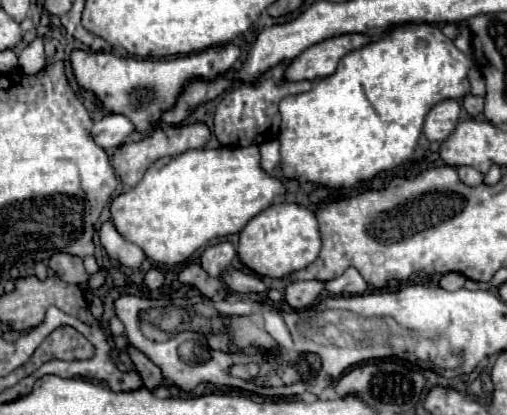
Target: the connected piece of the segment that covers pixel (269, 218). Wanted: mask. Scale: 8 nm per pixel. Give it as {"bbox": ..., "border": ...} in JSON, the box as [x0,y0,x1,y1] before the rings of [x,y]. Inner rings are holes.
{"bbox":[238,203,320,277],"border":[[[278,203],[270,205],[256,217],[252,217],[246,227],[240,231],[238,241],[238,257],[240,261],[254,273],[262,277],[288,277],[292,271],[304,269],[312,261],[316,261],[320,251],[320,233],[318,221],[314,213],[304,207],[292,203]]]}

